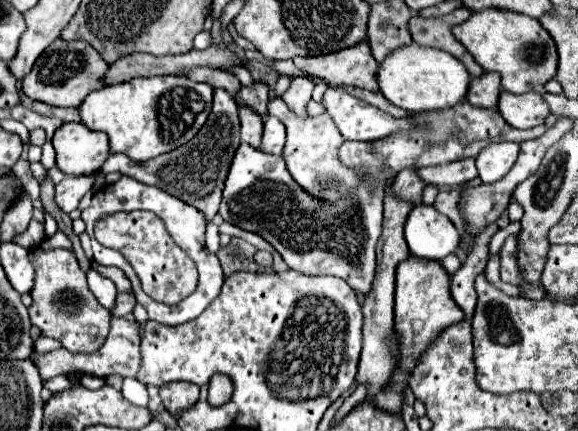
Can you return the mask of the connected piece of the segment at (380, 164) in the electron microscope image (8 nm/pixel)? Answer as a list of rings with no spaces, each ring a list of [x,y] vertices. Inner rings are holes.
[[[466,101],[450,107],[448,111],[420,113],[416,121],[420,125],[428,125],[428,129],[410,135],[394,135],[372,143],[342,143],[338,153],[340,161],[356,171],[360,183],[350,197],[336,203],[324,203],[324,199],[314,199],[314,195],[308,195],[308,191],[294,183],[280,155],[268,155],[250,147],[248,143],[242,143],[236,149],[232,167],[228,171],[220,215],[224,221],[264,237],[270,245],[274,245],[274,249],[278,249],[290,269],[306,275],[334,275],[350,283],[356,293],[368,295],[368,291],[372,291],[376,269],[374,249],[380,237],[384,189],[400,169],[418,169],[448,161],[452,163],[462,157],[476,157],[490,143],[524,143],[548,131],[548,125],[538,125],[524,131],[514,129],[502,119],[498,109],[480,109]]]

